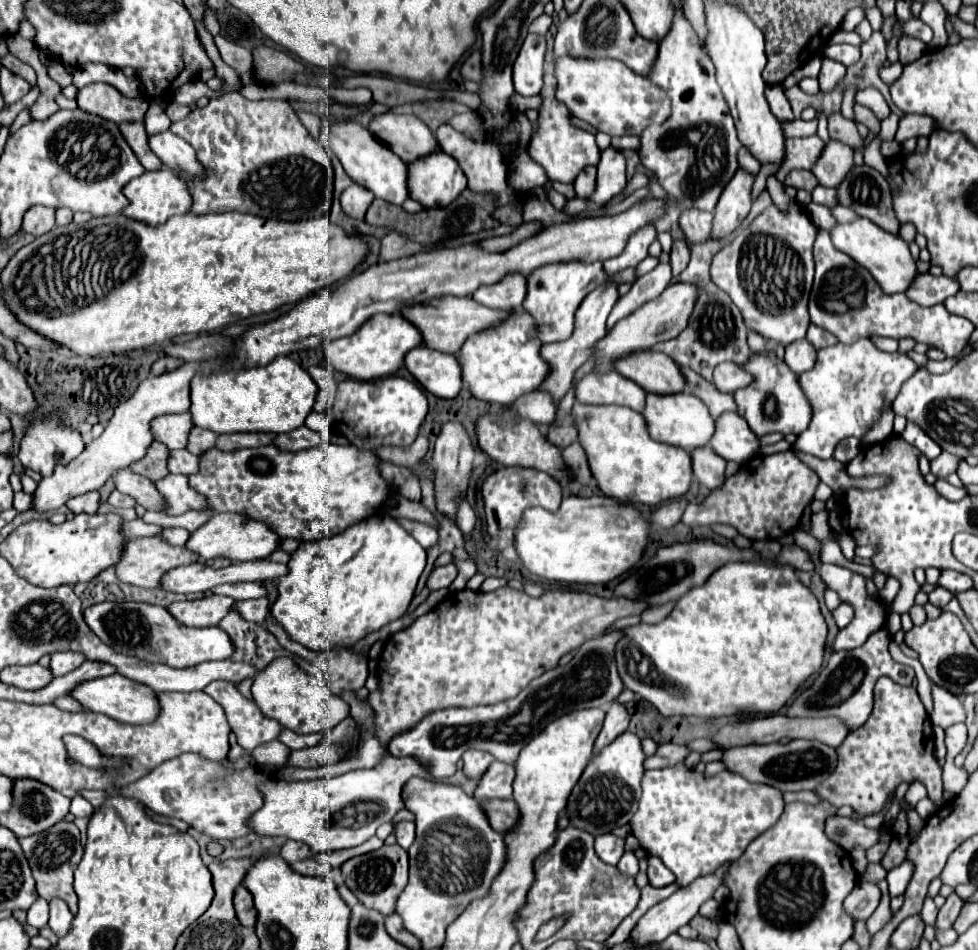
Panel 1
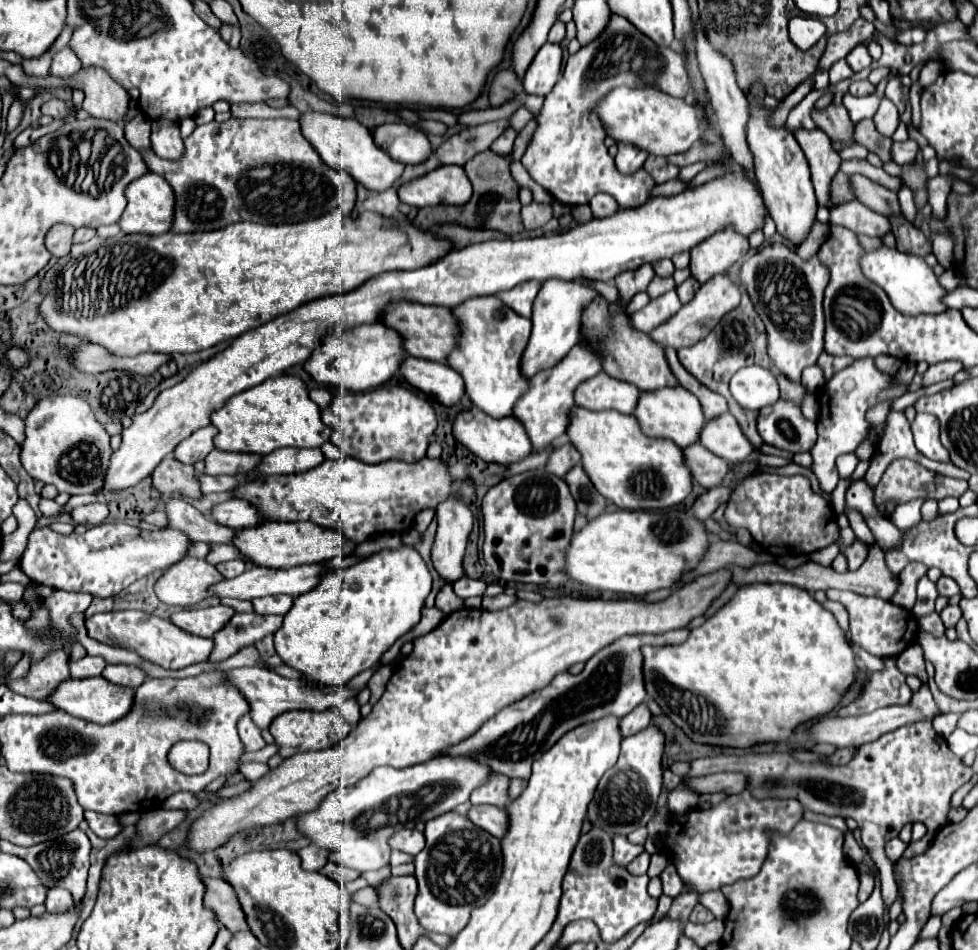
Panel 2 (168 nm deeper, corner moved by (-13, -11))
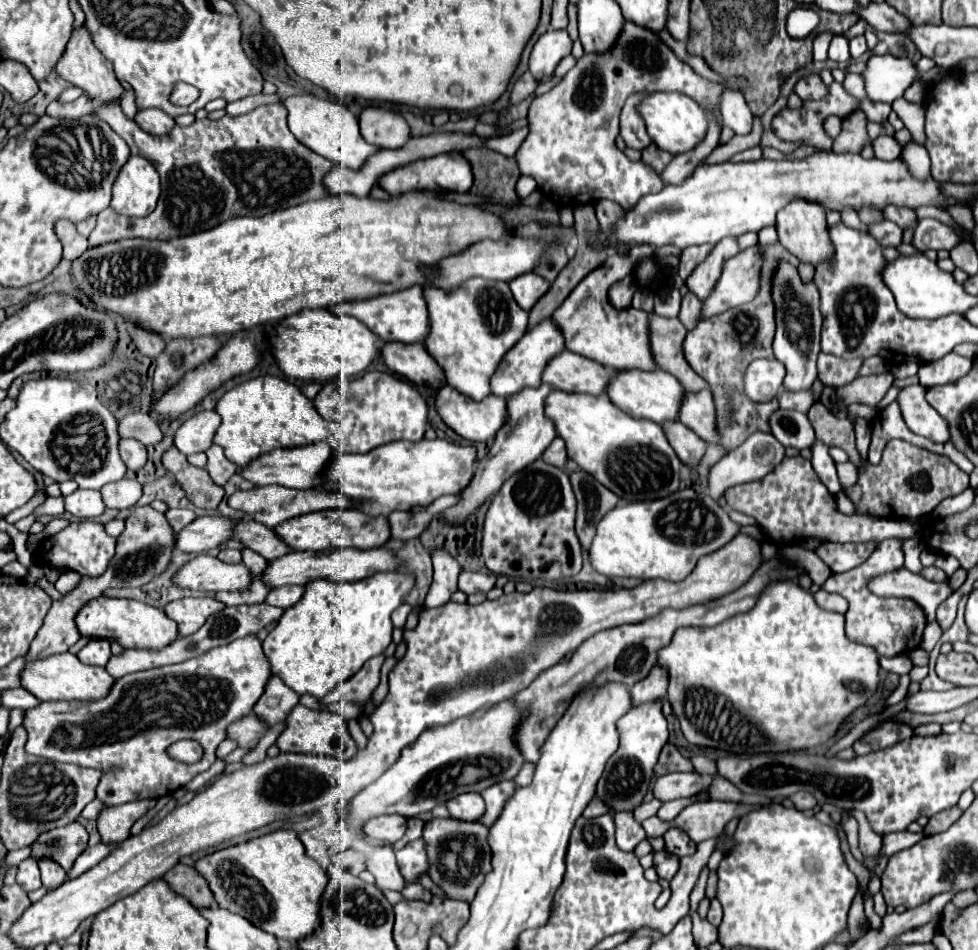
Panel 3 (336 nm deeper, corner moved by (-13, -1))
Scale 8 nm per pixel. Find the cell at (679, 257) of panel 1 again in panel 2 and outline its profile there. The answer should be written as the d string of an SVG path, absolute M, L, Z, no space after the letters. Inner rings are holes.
M692 275L682 283L682 285L678 285L676 287L676 293L678 293L678 297L680 297L680 301L682 303L688 303L690 299L692 299L692 295L694 295L694 291L700 287L700 283L698 283L698 279L694 279Z

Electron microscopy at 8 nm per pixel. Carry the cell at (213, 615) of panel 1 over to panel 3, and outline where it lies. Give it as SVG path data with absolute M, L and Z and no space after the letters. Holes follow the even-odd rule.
M184 597L168 603L164 607L164 613L172 621L176 621L178 635L184 637L184 635L196 633L212 613L222 609L224 609L224 603L216 601L214 597Z

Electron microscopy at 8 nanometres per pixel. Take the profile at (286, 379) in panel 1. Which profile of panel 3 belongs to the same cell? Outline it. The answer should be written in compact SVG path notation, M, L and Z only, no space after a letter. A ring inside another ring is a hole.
M270 375L250 379L226 391L216 405L216 411L222 417L222 423L214 435L214 443L220 445L226 453L226 459L240 469L274 449L312 445L326 441L338 431L336 423L324 421L316 413L312 401L306 399L296 385Z

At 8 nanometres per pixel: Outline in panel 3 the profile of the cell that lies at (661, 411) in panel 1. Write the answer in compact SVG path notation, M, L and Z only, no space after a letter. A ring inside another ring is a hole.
M624 369L614 373L614 379L608 383L606 395L618 409L628 413L630 417L644 417L654 423L664 423L678 417L684 387L678 383L676 377L662 369L654 369L654 373L644 373L642 369Z

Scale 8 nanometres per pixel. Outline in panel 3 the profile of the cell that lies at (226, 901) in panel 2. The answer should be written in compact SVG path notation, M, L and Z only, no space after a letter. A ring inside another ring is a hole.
M178 863L172 867L166 875L164 881L170 885L170 889L184 899L188 899L196 909L200 907L214 907L216 901L212 899L212 893L208 889L208 883L196 873L194 867L188 867L184 863Z

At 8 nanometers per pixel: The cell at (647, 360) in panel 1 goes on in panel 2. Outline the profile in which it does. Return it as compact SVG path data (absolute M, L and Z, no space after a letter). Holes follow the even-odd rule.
M596 299L584 311L584 331L582 335L594 343L598 343L604 351L604 371L620 381L628 381L636 385L640 391L658 391L664 387L676 387L678 379L672 375L664 349L648 339L646 333L634 331L628 323L626 315L616 315L610 319L608 315L608 301Z

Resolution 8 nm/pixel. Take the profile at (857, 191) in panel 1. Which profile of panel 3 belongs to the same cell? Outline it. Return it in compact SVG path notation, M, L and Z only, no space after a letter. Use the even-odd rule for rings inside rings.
M920 219L918 227L914 231L914 239L912 239L912 245L920 251L926 251L926 249L950 251L958 243L960 243L960 235L952 227L942 225L936 219Z

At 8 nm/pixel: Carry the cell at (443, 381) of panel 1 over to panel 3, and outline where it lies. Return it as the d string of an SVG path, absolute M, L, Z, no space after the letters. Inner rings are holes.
M388 341L384 343L384 349L380 349L380 357L388 365L388 369L412 383L426 383L434 389L446 385L444 373L440 373L440 365L432 357L428 357L424 345L400 345Z

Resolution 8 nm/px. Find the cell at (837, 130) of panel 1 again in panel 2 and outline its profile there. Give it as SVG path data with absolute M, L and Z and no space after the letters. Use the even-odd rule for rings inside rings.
M828 105L824 111L812 111L812 119L816 127L822 127L822 131L834 141L834 143L854 143L852 141L852 129L854 123L848 117L848 111L844 105Z

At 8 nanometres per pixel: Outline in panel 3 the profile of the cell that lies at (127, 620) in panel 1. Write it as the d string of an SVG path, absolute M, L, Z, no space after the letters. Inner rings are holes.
M104 595L86 603L78 611L76 627L82 637L116 641L124 649L162 649L170 645L174 639L178 639L174 621L168 619L162 609L144 605L142 601L134 601L134 599L110 599Z

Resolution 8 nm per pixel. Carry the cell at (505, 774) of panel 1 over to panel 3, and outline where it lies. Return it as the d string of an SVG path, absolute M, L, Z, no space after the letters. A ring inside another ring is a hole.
M526 763L522 769L520 769L520 773L516 775L516 785L520 785L520 787L524 787L524 785L530 785L532 783L532 777L534 777L534 763Z

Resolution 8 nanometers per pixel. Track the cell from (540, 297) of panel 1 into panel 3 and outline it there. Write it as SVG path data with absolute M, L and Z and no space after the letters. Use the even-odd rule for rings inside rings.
M552 319L542 321L534 329L530 329L500 361L494 377L492 377L492 393L500 397L510 397L512 393L518 393L524 387L536 387L540 385L540 375L546 367L546 363L556 355L564 351L564 337L560 329L554 325Z

